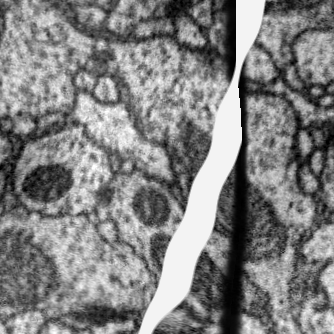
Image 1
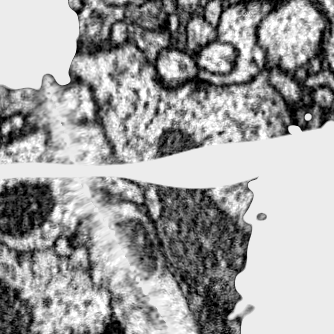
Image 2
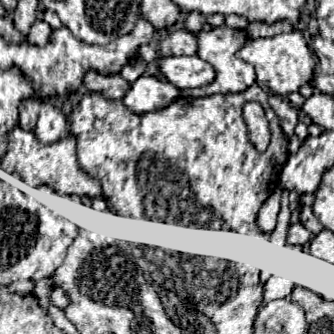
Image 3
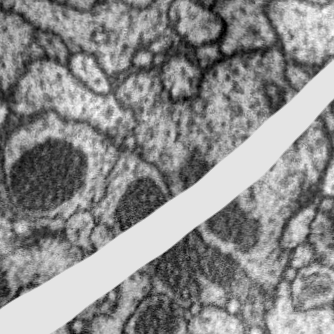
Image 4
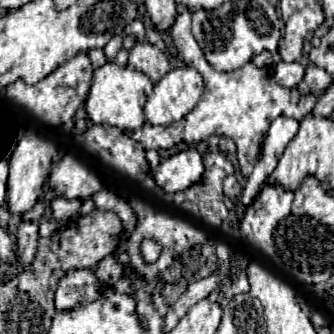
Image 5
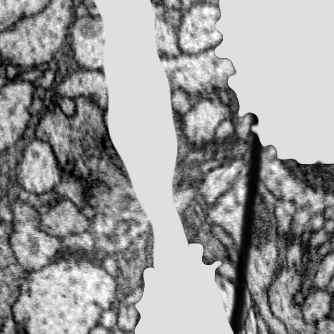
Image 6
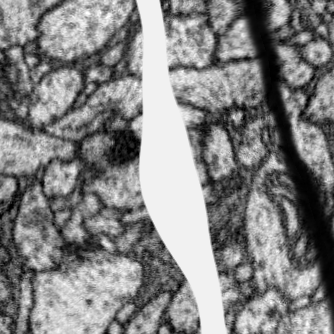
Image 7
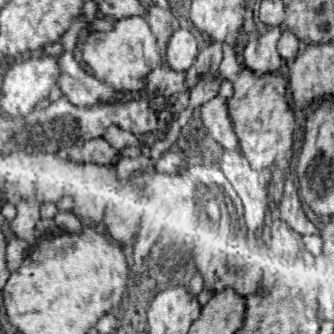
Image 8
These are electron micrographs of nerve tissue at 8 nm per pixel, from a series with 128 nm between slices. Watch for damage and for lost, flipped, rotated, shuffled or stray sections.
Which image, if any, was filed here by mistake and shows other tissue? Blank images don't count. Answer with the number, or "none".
none

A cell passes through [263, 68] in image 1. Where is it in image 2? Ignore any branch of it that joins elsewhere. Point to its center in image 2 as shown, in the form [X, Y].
[217, 58]

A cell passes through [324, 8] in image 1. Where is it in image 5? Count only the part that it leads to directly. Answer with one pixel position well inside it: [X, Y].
[117, 96]

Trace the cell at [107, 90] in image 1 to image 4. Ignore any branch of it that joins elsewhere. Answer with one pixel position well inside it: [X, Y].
[83, 66]

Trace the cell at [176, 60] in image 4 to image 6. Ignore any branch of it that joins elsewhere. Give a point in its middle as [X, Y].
[201, 124]

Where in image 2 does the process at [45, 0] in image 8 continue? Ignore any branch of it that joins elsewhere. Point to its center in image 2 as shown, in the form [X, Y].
[292, 32]

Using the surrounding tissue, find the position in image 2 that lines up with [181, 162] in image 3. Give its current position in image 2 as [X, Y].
[196, 141]

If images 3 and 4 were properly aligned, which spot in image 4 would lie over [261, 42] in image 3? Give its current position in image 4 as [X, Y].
[294, 9]

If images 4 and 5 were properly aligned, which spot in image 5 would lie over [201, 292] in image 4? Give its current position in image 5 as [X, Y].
[207, 291]

